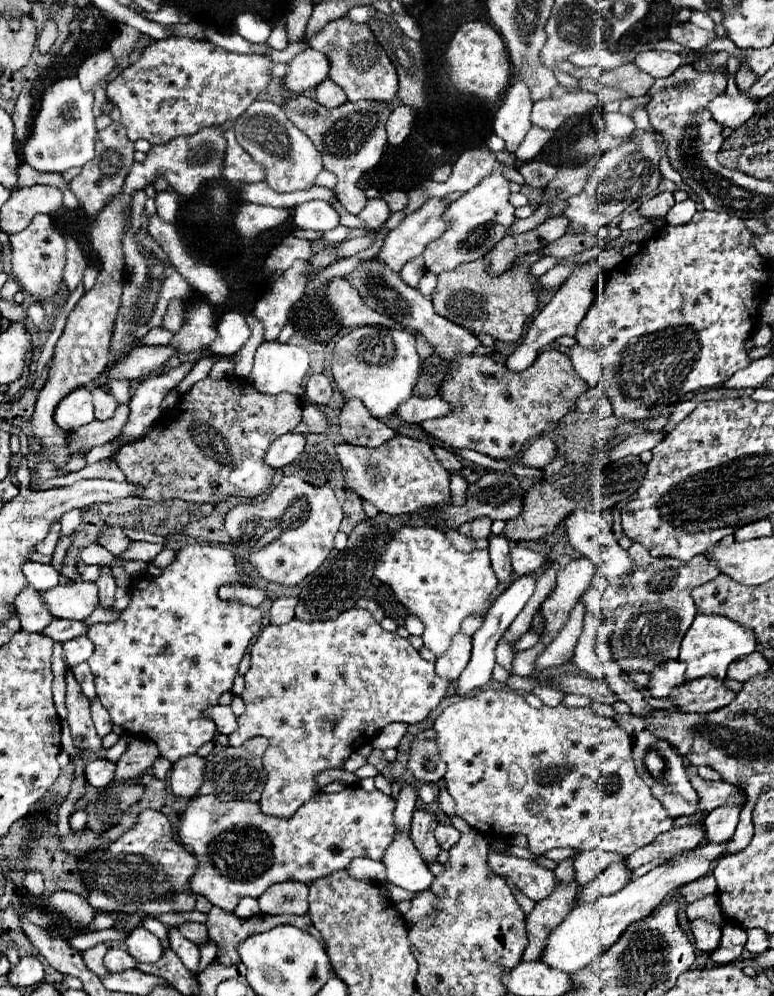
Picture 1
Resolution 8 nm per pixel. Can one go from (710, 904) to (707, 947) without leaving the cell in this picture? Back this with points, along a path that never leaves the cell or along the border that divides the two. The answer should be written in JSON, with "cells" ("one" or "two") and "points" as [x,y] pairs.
{"cells":"two","points":[[690,921],[694,921],[694,919],[705,919],[706,921],[711,921],[721,926]]}

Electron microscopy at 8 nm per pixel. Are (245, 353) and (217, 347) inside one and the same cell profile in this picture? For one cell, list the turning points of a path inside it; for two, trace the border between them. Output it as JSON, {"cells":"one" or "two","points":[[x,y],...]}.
{"cells":"two","points":[[229,357],[236,353],[251,335],[251,329],[247,322],[248,313]]}

